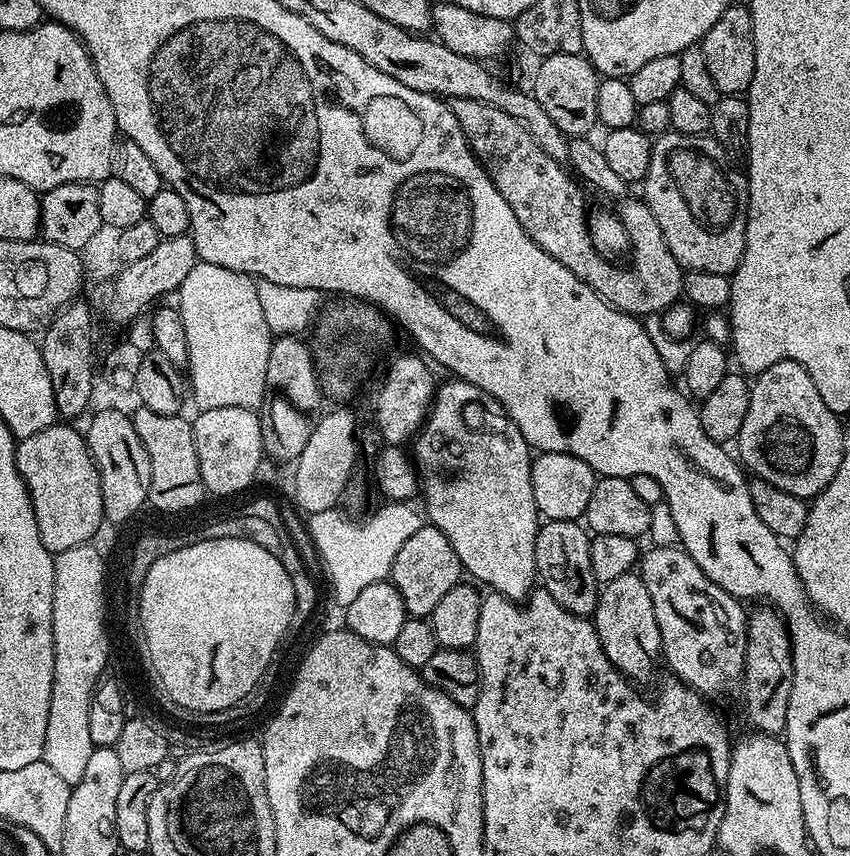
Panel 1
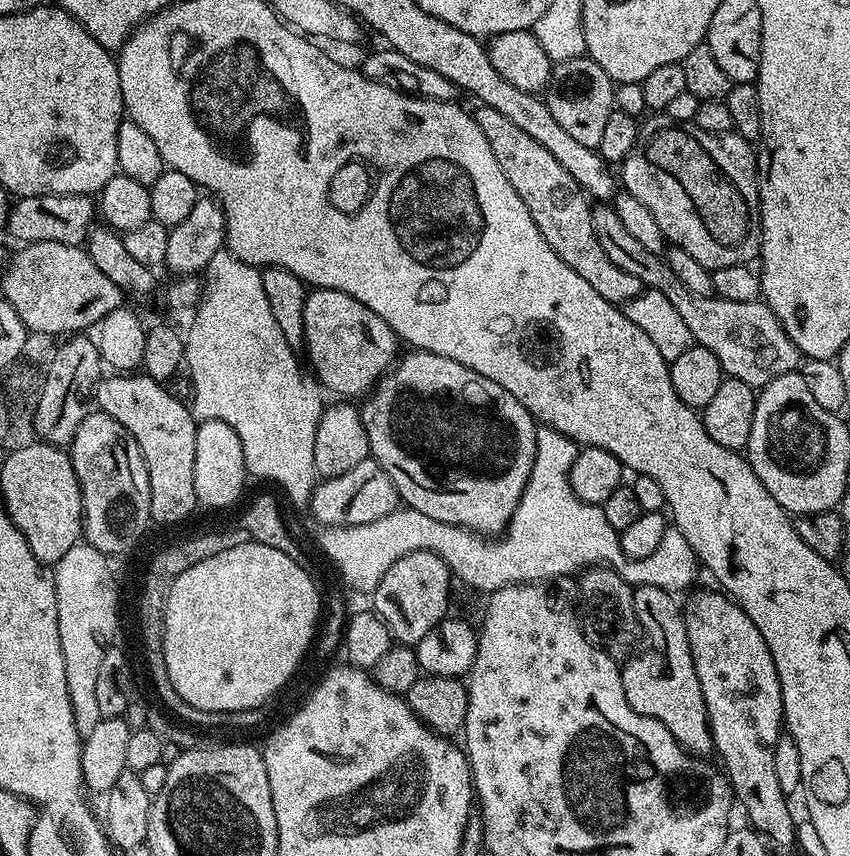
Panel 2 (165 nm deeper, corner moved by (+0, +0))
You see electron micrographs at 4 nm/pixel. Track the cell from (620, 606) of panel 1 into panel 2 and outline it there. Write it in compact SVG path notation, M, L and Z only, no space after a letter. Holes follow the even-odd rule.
M658 586L633 587L632 598L634 614L640 623L643 639L648 639L649 648L645 652L637 651L623 661L620 677L626 702L630 702L638 714L662 722L662 726L674 734L676 741L697 757L707 757L707 752L713 751L712 735L702 698L702 686L698 686L698 674L690 654L681 605L673 593Z

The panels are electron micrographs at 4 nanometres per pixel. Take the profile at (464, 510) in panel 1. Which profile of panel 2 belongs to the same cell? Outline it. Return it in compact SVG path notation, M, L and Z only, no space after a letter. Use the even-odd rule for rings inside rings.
M408 350L408 353L401 355L396 363L381 376L375 388L363 397L359 405L362 426L366 430L368 439L368 450L371 459L377 460L386 470L390 482L394 482L397 497L407 507L418 510L428 517L434 518L438 522L453 524L459 528L467 528L469 532L478 532L485 538L495 537L503 533L508 527L510 518L526 490L526 482L530 478L530 470L534 466L536 457L536 429L538 421L510 394L510 390L502 390L498 382L490 382L490 378L482 378L478 370L470 370L470 366L462 366L462 362L454 362L454 358L442 358L442 354L430 354L419 350Z

